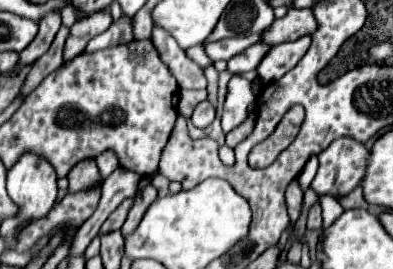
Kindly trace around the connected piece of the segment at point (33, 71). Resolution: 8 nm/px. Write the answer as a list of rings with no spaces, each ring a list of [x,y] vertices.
[[[62,26],[62,28],[58,30],[58,34],[56,34],[56,38],[54,38],[54,42],[52,42],[52,46],[50,46],[50,50],[32,64],[32,68],[30,68],[30,72],[28,72],[26,80],[24,80],[18,96],[22,96],[22,98],[28,96],[28,94],[46,78],[46,74],[58,70],[58,68],[64,64],[62,52],[64,52],[66,36],[68,36],[68,28]]]

